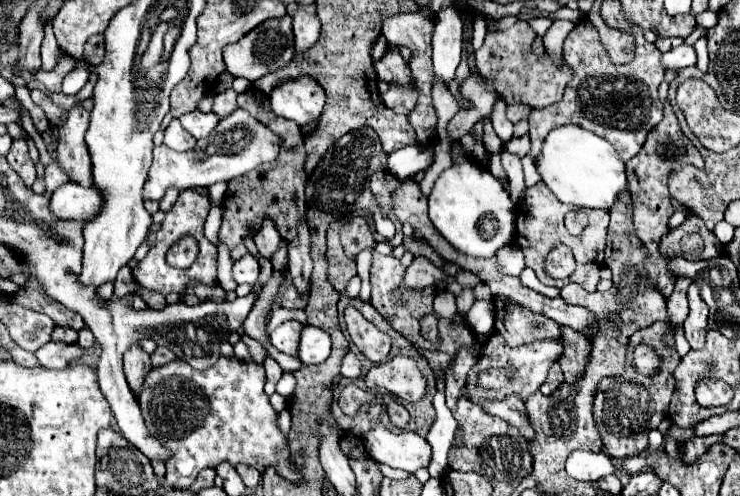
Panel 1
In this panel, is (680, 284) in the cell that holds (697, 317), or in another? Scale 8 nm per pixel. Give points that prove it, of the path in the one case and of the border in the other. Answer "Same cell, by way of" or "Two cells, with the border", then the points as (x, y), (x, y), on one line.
Two cells, with the border (682, 326), (689, 312), (687, 297), (688, 288), (691, 286), (691, 283), (694, 282)

